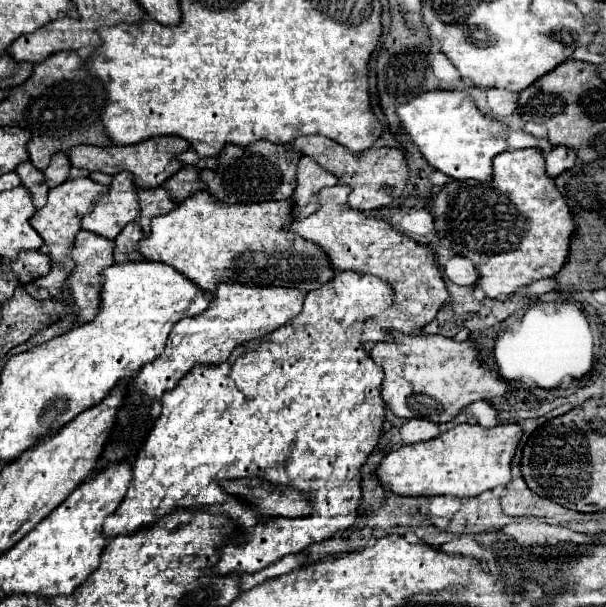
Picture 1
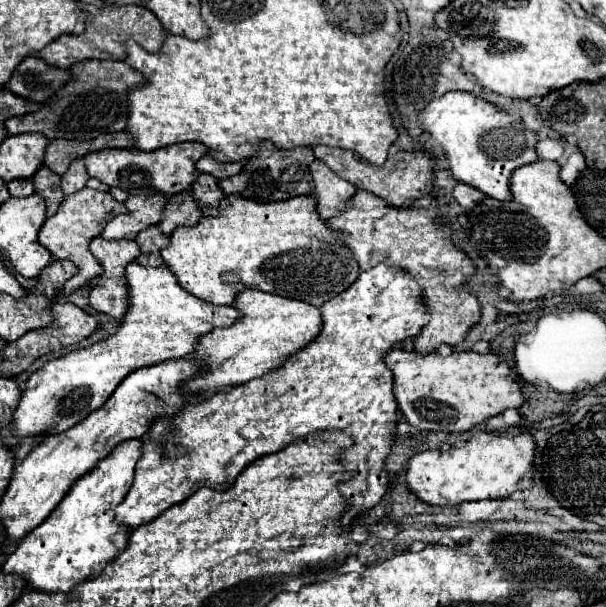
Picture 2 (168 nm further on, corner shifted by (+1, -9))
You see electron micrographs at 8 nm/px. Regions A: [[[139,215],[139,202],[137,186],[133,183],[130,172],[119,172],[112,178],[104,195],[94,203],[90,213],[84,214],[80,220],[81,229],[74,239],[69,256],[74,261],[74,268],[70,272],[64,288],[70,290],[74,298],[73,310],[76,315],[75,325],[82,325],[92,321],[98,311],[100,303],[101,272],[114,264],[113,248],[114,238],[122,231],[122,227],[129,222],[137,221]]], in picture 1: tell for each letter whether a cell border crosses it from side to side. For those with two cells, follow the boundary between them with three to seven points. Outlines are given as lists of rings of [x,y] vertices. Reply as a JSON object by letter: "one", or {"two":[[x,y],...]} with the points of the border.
{"A":{"two":[[81,229],[92,231],[112,240]]}}

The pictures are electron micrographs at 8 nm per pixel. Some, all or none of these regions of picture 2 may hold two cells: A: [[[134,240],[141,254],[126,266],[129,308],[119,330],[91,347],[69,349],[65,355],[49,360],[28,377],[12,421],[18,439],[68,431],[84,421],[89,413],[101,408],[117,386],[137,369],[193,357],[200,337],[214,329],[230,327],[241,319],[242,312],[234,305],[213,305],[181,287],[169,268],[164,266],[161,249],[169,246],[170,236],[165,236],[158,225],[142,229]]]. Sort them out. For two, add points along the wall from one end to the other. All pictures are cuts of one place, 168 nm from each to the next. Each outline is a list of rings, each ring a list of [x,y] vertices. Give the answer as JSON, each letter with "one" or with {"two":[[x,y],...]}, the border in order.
{"A":{"two":[[135,262],[144,266],[163,266]]}}

